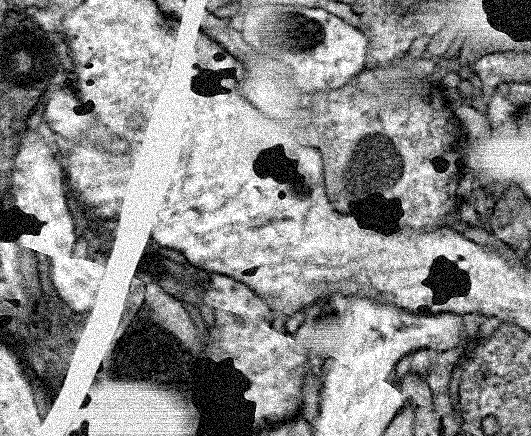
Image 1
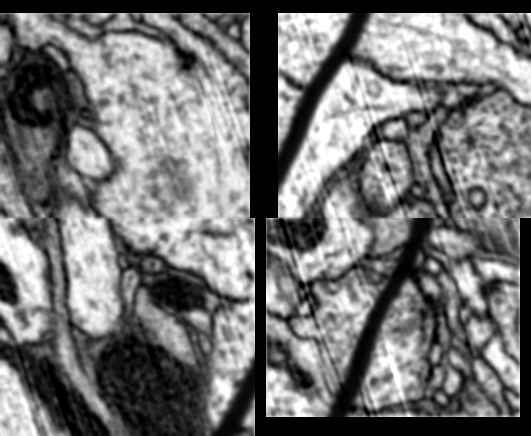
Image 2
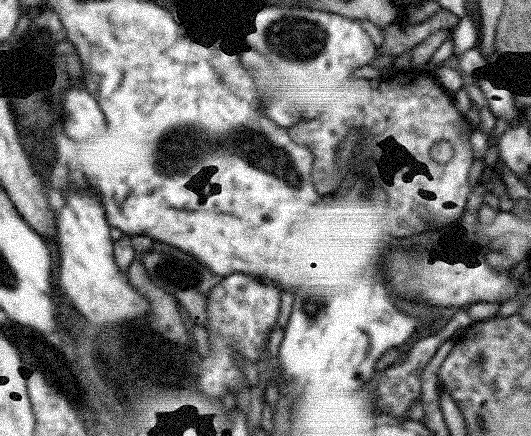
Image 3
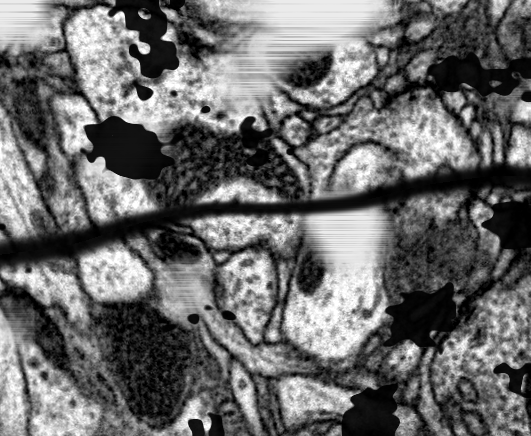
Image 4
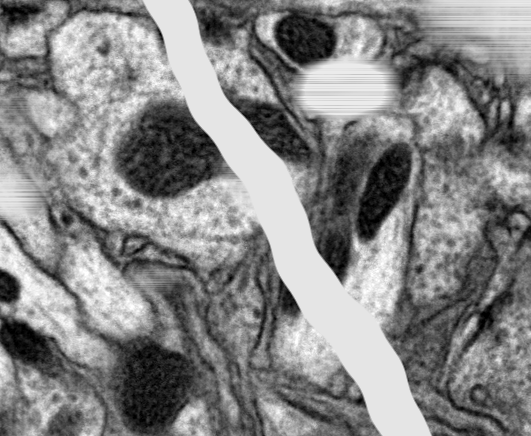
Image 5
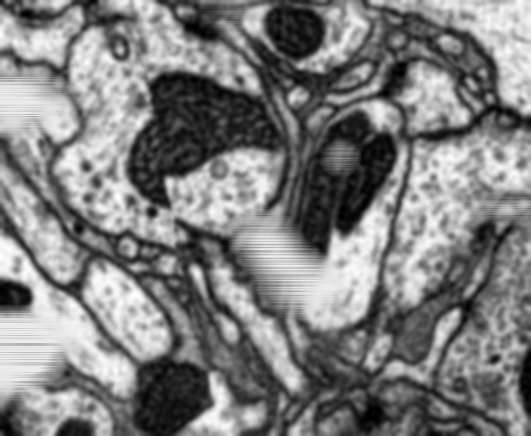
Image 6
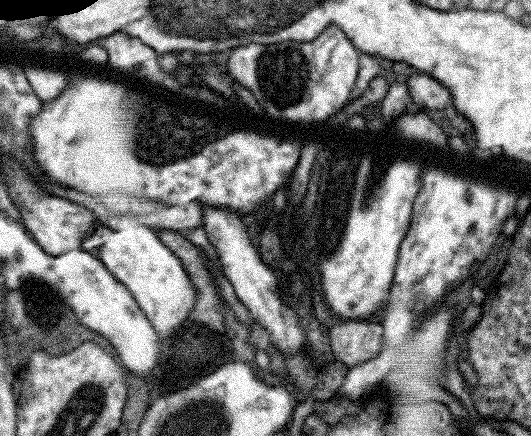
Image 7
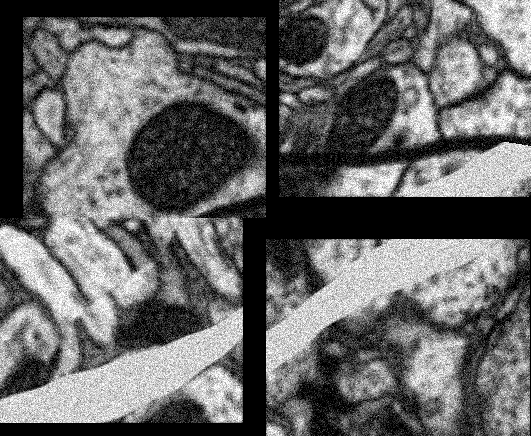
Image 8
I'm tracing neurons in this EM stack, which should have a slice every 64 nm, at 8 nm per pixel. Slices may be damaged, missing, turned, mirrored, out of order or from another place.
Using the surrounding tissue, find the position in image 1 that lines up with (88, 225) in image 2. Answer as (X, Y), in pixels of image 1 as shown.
(44, 191)

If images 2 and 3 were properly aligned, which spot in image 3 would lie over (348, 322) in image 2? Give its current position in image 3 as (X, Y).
(344, 129)

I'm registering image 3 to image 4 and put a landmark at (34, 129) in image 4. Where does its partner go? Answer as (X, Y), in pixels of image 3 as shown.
(31, 114)

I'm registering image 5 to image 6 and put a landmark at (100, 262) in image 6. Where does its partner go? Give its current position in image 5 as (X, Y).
(87, 251)

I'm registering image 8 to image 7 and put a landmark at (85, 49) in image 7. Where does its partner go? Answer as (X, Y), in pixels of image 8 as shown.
(106, 26)

